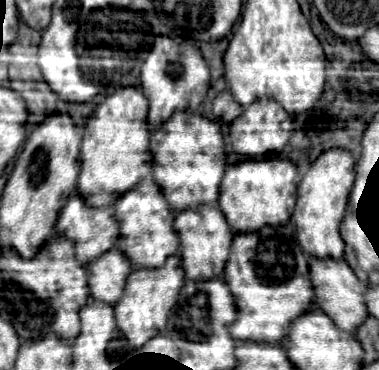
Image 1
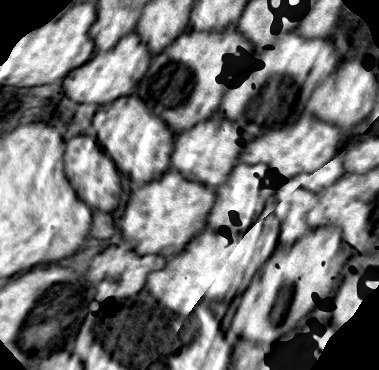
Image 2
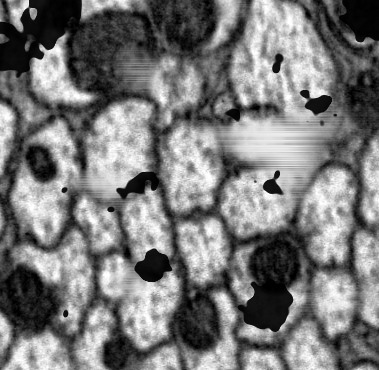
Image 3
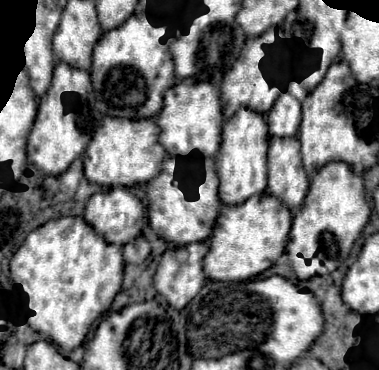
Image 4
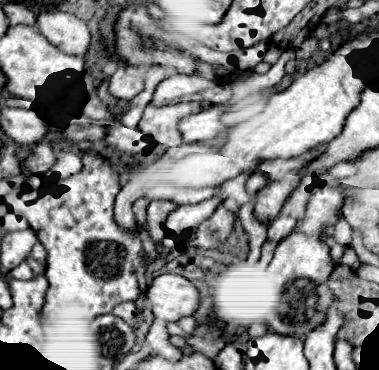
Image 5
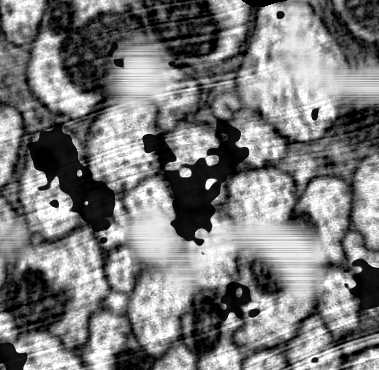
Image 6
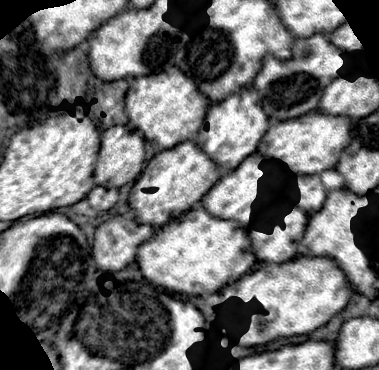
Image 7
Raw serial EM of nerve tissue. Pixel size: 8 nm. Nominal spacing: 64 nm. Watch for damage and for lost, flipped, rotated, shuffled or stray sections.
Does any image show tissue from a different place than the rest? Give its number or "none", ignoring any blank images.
5

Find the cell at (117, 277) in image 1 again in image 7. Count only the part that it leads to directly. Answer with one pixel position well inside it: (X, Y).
(307, 192)

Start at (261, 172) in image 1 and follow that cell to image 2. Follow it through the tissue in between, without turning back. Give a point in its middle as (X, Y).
(132, 137)

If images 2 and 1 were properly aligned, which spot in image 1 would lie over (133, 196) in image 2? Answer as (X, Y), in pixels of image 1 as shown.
(225, 155)

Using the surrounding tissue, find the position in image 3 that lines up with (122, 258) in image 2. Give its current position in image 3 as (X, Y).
(186, 99)

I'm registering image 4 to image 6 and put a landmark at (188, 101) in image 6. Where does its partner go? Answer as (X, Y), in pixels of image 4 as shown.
(169, 262)

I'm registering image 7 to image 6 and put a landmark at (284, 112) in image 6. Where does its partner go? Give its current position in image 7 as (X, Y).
(80, 157)

